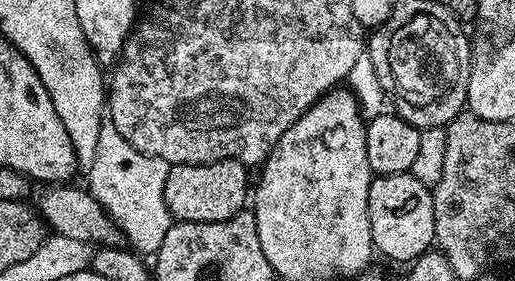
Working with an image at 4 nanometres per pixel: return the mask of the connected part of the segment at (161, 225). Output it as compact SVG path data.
M105 118L98 130L98 150L94 152L94 166L86 170L87 191L95 196L105 213L114 221L115 227L124 231L127 243L139 253L154 254L162 246L174 218L168 213L164 191L166 174L170 165L162 158L142 154L114 126L111 118Z

